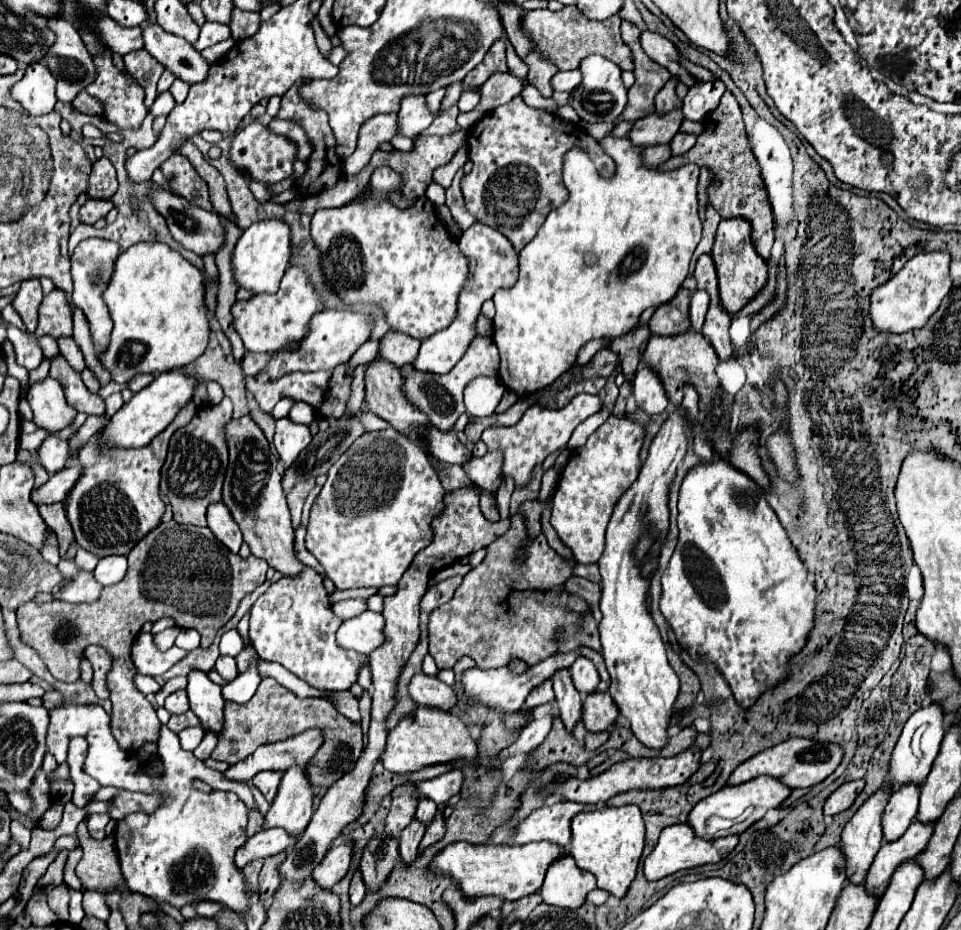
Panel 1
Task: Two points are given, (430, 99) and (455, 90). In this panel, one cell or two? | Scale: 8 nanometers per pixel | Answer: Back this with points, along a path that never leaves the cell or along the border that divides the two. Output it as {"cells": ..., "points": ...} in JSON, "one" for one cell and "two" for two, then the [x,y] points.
{"cells":"two","points":[[440,111],[442,99],[444,99],[445,97],[445,89]]}

